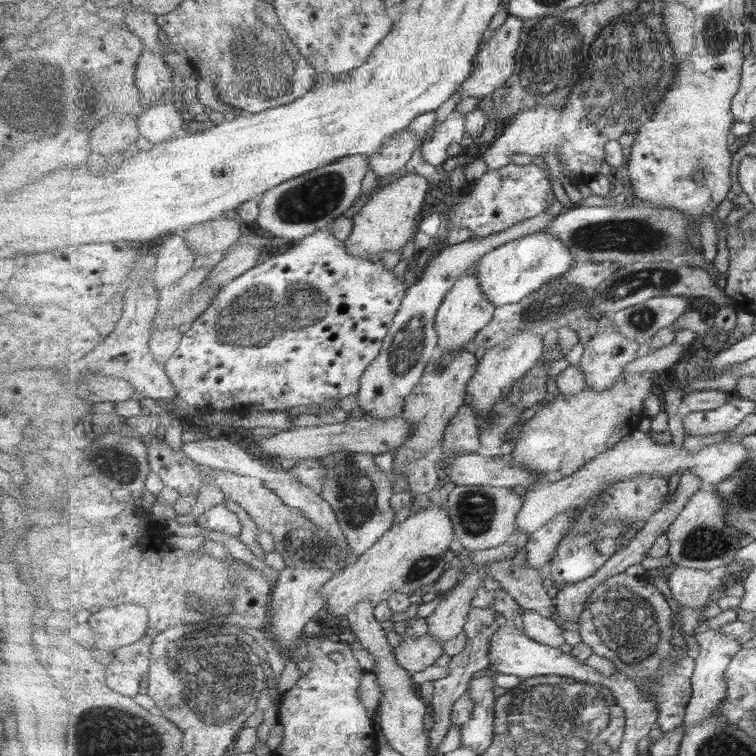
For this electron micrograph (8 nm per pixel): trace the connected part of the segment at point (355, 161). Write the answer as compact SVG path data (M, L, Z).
M353 155L339 159L334 164L317 168L306 175L287 180L286 183L278 185L277 188L267 191L258 198L259 214L255 220L255 226L262 233L273 235L278 242L296 243L317 230L331 231L332 222L345 214L357 202L357 198L363 194L363 178L369 169L366 155Z

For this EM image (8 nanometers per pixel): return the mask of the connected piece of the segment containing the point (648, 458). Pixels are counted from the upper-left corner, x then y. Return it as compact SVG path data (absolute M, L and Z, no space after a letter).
M635 430L633 434L619 441L615 447L597 455L575 474L558 481L547 481L543 478L530 485L523 496L523 508L517 516L517 532L522 530L532 535L537 529L549 523L549 520L553 521L555 516L583 506L589 499L597 497L605 488L609 488L611 484L627 480L635 474L669 478L677 470L691 470L703 480L704 487L715 487L733 476L734 472L739 471L739 468L745 464L745 460L749 460L752 456L741 441L737 443L723 441L700 450L689 451L684 445L658 444L649 433Z

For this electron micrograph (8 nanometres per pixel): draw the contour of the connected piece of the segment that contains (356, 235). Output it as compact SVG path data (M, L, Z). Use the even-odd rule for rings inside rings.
M407 173L368 197L360 211L352 217L354 232L345 241L347 252L355 257L379 261L382 252L402 250L403 246L417 234L419 212L425 204L429 181L418 173Z

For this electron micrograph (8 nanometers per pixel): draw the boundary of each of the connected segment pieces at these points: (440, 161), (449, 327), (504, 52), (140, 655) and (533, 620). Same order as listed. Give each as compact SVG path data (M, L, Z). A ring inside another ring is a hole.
M452 111L446 119L435 127L421 146L423 160L439 169L443 165L450 165L451 156L448 148L451 144L459 143L465 138L465 113Z
M476 266L471 267L461 279L451 288L442 307L439 308L435 329L438 330L439 341L438 354L441 356L456 356L473 343L475 336L486 328L491 320L494 320L495 312L498 310L496 305L483 292Z
M508 12L505 22L497 30L487 34L474 59L475 71L457 92L461 98L470 96L483 98L493 95L514 76L515 69L518 67L516 54L523 36L523 26L525 26L525 20Z
M144 635L135 644L119 648L110 659L106 658L107 682L111 688L129 697L139 694L151 664L151 644L153 638Z
M523 609L521 616L523 631L529 638L553 648L561 648L566 643L566 638L563 636L565 630L553 618L531 609Z

